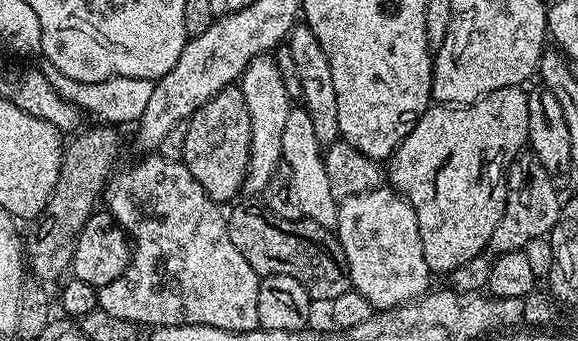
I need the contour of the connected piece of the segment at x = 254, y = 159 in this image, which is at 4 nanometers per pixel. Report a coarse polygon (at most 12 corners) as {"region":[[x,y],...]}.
{"region":[[270,56],[240,85],[252,124],[242,190],[258,196],[283,162],[292,101]]}

